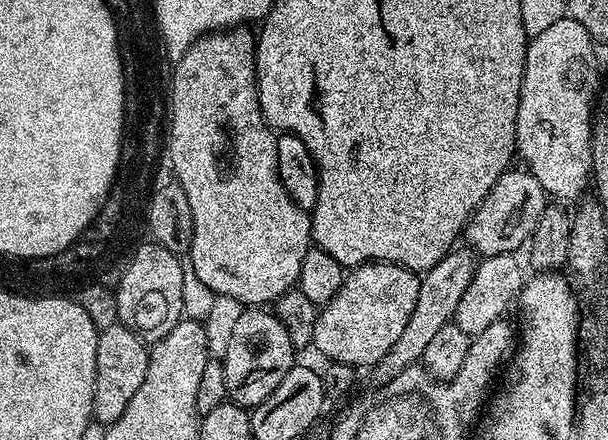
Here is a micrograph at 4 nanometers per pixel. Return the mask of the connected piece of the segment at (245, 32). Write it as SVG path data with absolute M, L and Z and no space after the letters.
M236 26L208 32L189 50L174 61L174 72L171 75L171 87L169 91L169 128L171 124L171 141L165 144L167 151L175 160L175 170L178 177L183 178L182 187L185 190L185 198L189 198L189 210L193 210L193 242L189 257L192 260L193 270L205 284L215 293L216 297L227 300L236 300L239 306L271 306L280 300L284 294L296 287L301 274L301 261L305 254L313 247L311 238L311 218L308 209L300 208L294 198L287 192L282 178L279 176L276 133L261 114L259 95L255 85L255 42L257 39L254 31L247 26Z

